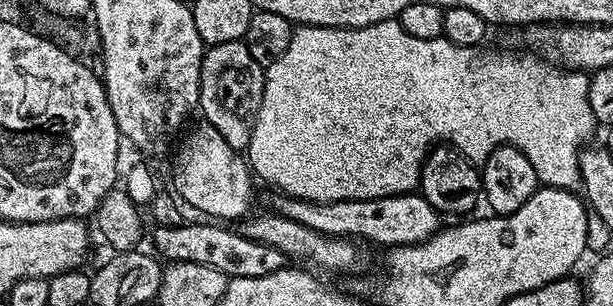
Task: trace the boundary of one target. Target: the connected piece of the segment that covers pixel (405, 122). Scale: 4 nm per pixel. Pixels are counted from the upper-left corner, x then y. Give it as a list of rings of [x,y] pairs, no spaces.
[[[396,19],[355,29],[316,27],[315,25],[297,26],[296,36],[288,43],[288,51],[284,51],[284,55],[280,55],[276,63],[265,66],[264,69],[266,75],[264,95],[248,150],[248,164],[253,176],[259,182],[267,181],[279,194],[299,197],[305,201],[390,197],[393,193],[413,193],[418,189],[418,180],[422,174],[422,160],[439,143],[453,145],[475,163],[486,161],[487,156],[492,155],[492,151],[496,151],[499,144],[511,145],[524,151],[524,155],[528,155],[528,163],[536,167],[536,175],[543,186],[551,189],[577,190],[582,183],[580,155],[584,148],[583,142],[578,141],[584,140],[586,133],[596,129],[592,107],[588,103],[590,80],[587,74],[577,69],[563,69],[557,65],[551,65],[549,61],[530,51],[510,54],[501,53],[498,49],[485,49],[456,47],[456,43],[446,40],[443,36],[436,39],[416,39],[416,35],[408,35],[408,31],[404,31]]]

